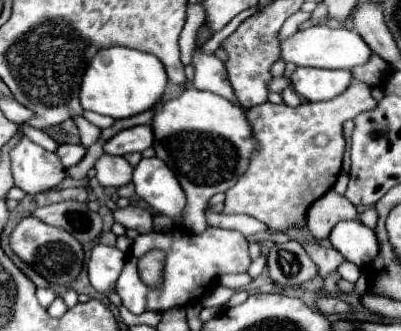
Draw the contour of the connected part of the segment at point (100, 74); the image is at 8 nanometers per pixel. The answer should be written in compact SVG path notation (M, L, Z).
M110 46L100 52L90 62L82 78L80 88L80 104L84 110L92 110L112 118L130 118L134 114L152 110L164 98L168 78L164 64L148 52L124 48L124 46Z

